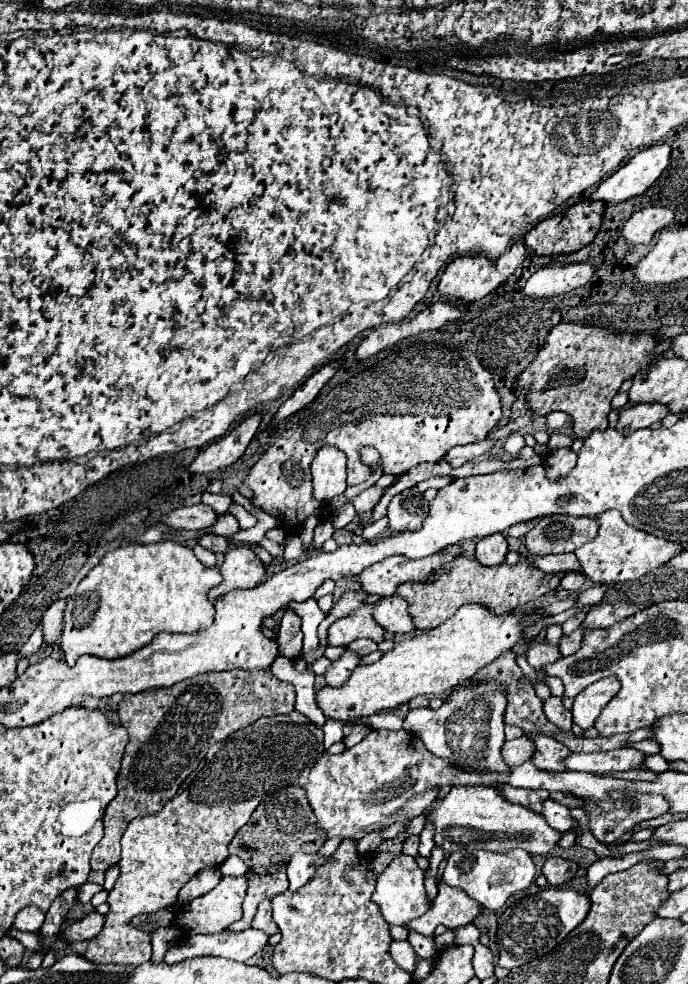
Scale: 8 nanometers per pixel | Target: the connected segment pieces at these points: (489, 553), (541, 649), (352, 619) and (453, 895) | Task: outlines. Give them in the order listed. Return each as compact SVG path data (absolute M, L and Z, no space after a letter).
M491 534L477 544L477 560L483 566L499 566L509 554L509 544L505 534Z
M541 642L541 644L535 644L529 648L527 652L527 662L537 668L537 670L543 670L547 664L553 664L557 662L557 658L561 658L559 650L547 642Z
M373 604L361 606L329 628L331 646L349 646L357 638L371 638L377 644L385 640L385 628L373 620Z
M443 880L437 882L437 888L439 892L433 900L433 910L417 918L409 928L417 930L419 934L433 936L439 924L453 929L474 922L481 912L481 906L473 898L469 898L461 888L453 888Z

